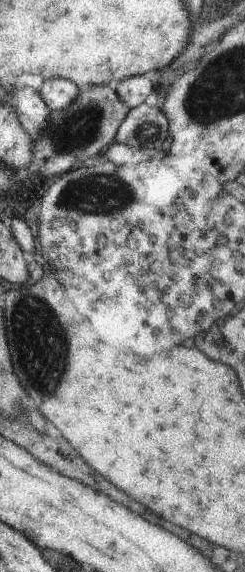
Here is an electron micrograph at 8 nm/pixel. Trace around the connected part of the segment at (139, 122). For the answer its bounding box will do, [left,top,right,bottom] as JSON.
[114,102,169,150]

